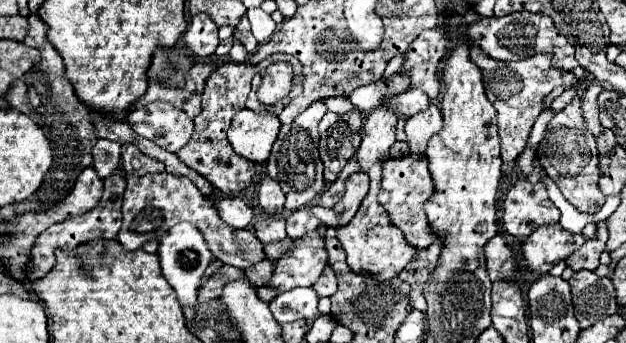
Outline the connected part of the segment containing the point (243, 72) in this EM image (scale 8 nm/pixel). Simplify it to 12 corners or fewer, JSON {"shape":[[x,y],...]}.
{"shape":[[224,63],[208,79],[192,139],[176,153],[218,191],[252,185],[256,163],[226,139],[256,69]]}

